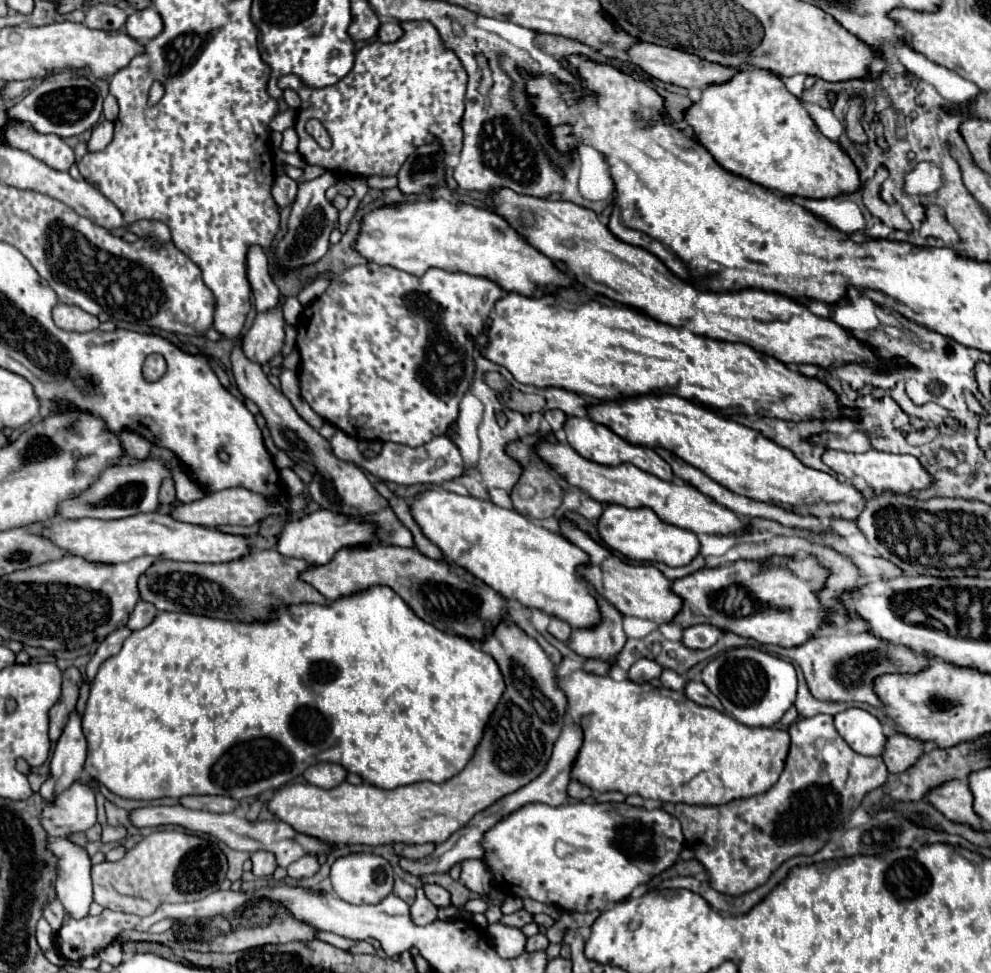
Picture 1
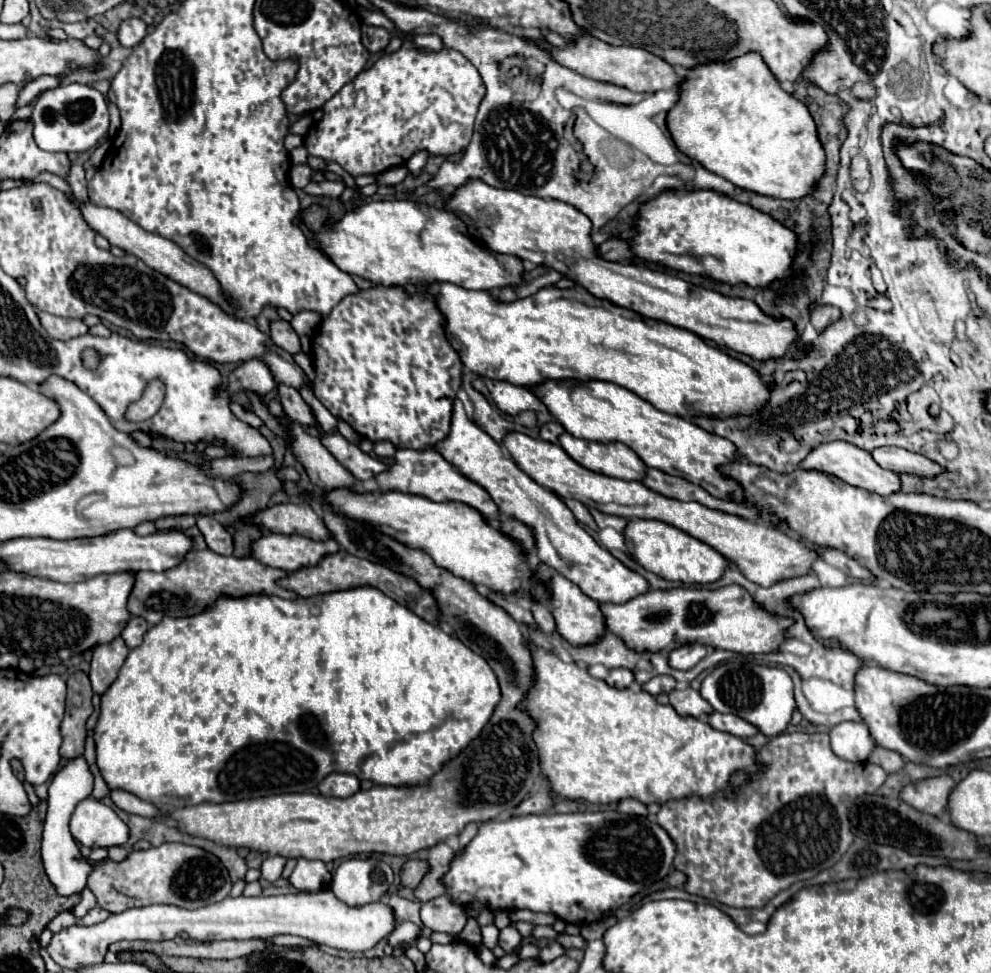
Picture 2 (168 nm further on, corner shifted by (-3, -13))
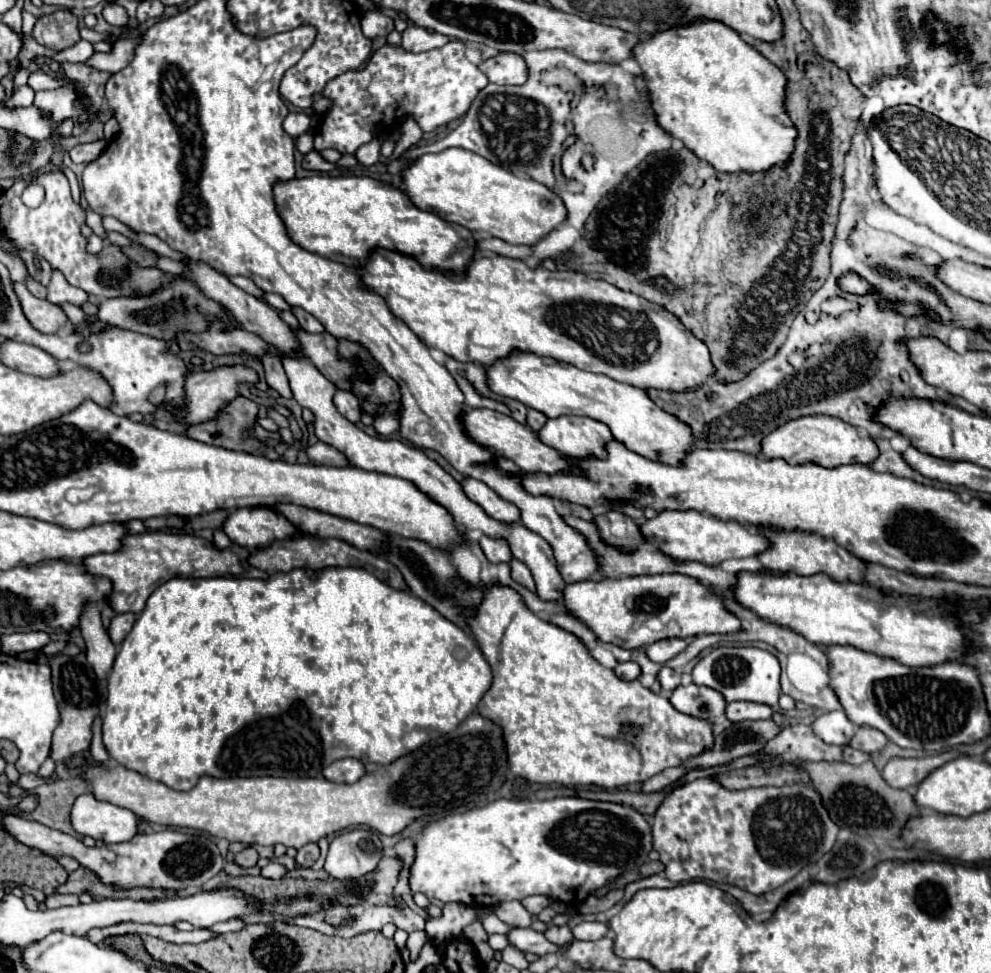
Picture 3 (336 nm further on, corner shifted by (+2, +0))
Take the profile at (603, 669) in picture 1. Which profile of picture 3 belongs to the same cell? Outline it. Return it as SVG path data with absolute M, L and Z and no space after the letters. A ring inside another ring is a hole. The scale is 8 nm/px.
M626 661L626 663L618 663L614 673L624 681L634 681L640 677L640 667L634 661Z

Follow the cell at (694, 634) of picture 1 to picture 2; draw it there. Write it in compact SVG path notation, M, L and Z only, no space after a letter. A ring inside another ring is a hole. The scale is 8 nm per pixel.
M685 644L681 648L675 648L669 654L669 664L677 670L689 670L691 666L695 666L705 656L707 656L707 646L703 646L703 644Z

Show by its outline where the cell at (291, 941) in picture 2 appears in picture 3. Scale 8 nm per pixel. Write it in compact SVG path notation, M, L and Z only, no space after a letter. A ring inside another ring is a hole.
M234 919L234 921L222 921L218 925L212 925L210 931L214 931L214 933L230 933L230 931L238 931L242 927L244 927L244 923L240 919Z

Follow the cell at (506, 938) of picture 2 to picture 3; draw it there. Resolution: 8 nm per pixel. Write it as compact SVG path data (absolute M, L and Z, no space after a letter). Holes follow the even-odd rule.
M512 929L508 933L508 939L514 947L518 947L520 951L530 951L536 955L546 955L546 953L558 953L560 947L550 943L544 933L538 933L534 929Z

